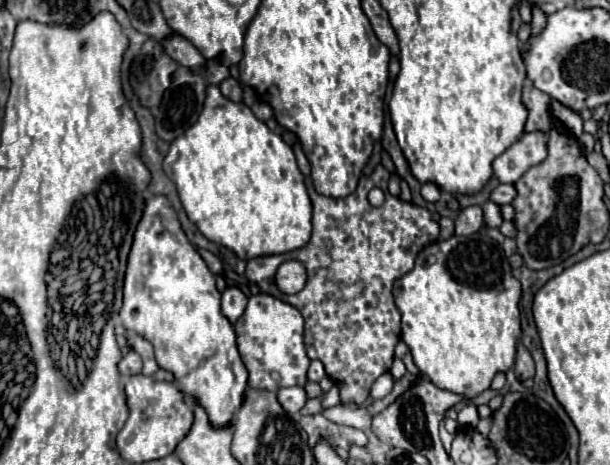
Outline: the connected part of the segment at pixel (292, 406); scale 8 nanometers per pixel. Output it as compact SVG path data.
M293 386L293 388L281 388L277 392L277 398L281 402L281 406L289 412L289 414L295 414L299 412L305 402L307 402L307 392L303 386Z

